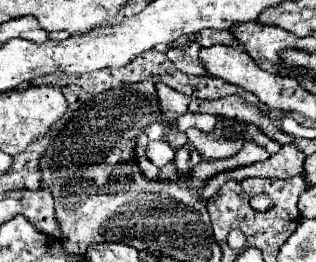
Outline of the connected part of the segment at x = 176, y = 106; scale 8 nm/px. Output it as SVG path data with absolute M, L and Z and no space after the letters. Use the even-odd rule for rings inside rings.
M156 84L156 94L158 94L158 102L160 102L160 112L162 118L160 122L164 122L164 112L186 112L188 104L190 104L190 96L184 96L172 88L168 88L166 84Z

